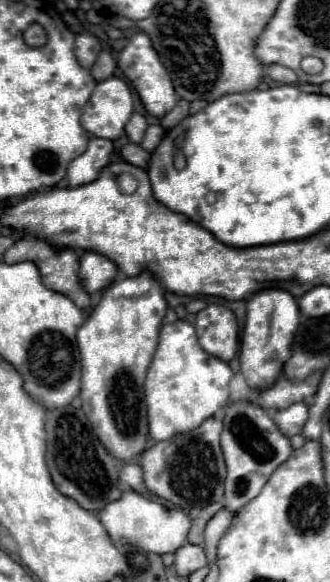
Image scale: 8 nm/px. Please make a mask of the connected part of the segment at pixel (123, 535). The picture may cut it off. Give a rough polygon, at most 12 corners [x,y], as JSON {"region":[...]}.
{"region":[[132,489],[98,511],[112,543],[174,553],[190,517]]}

